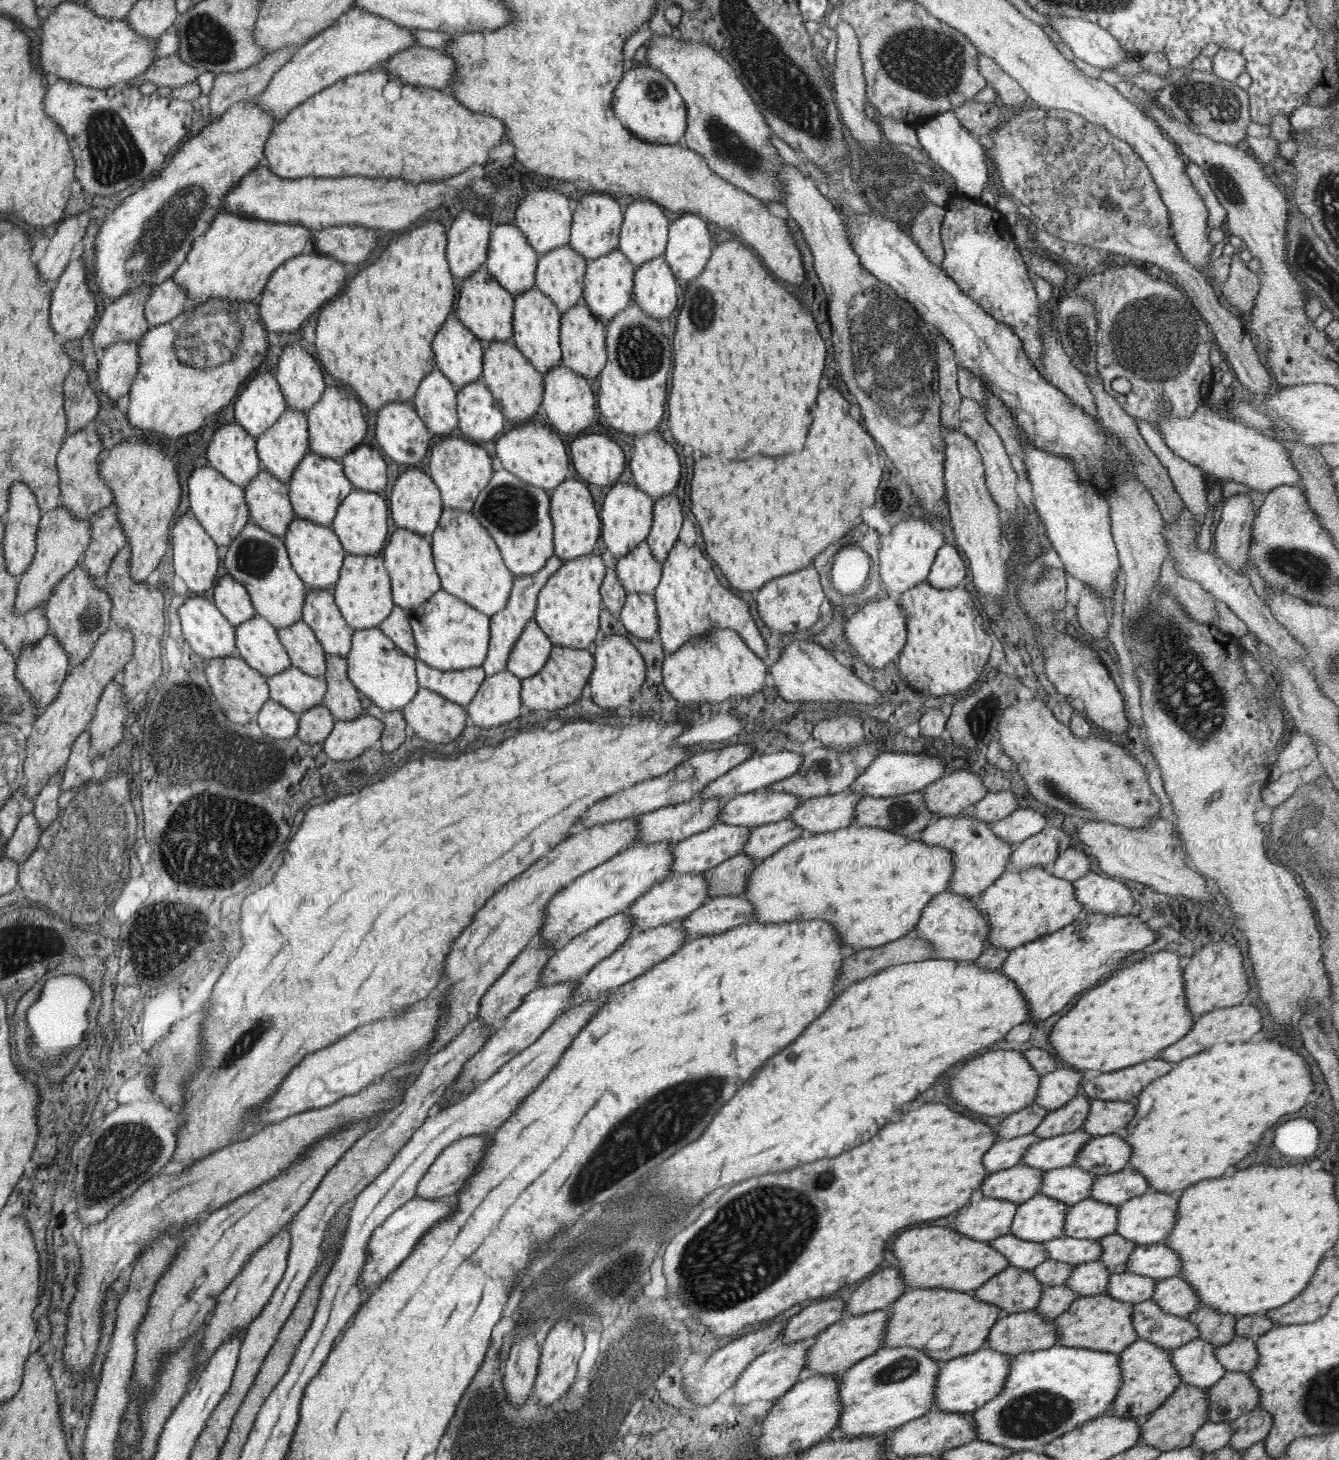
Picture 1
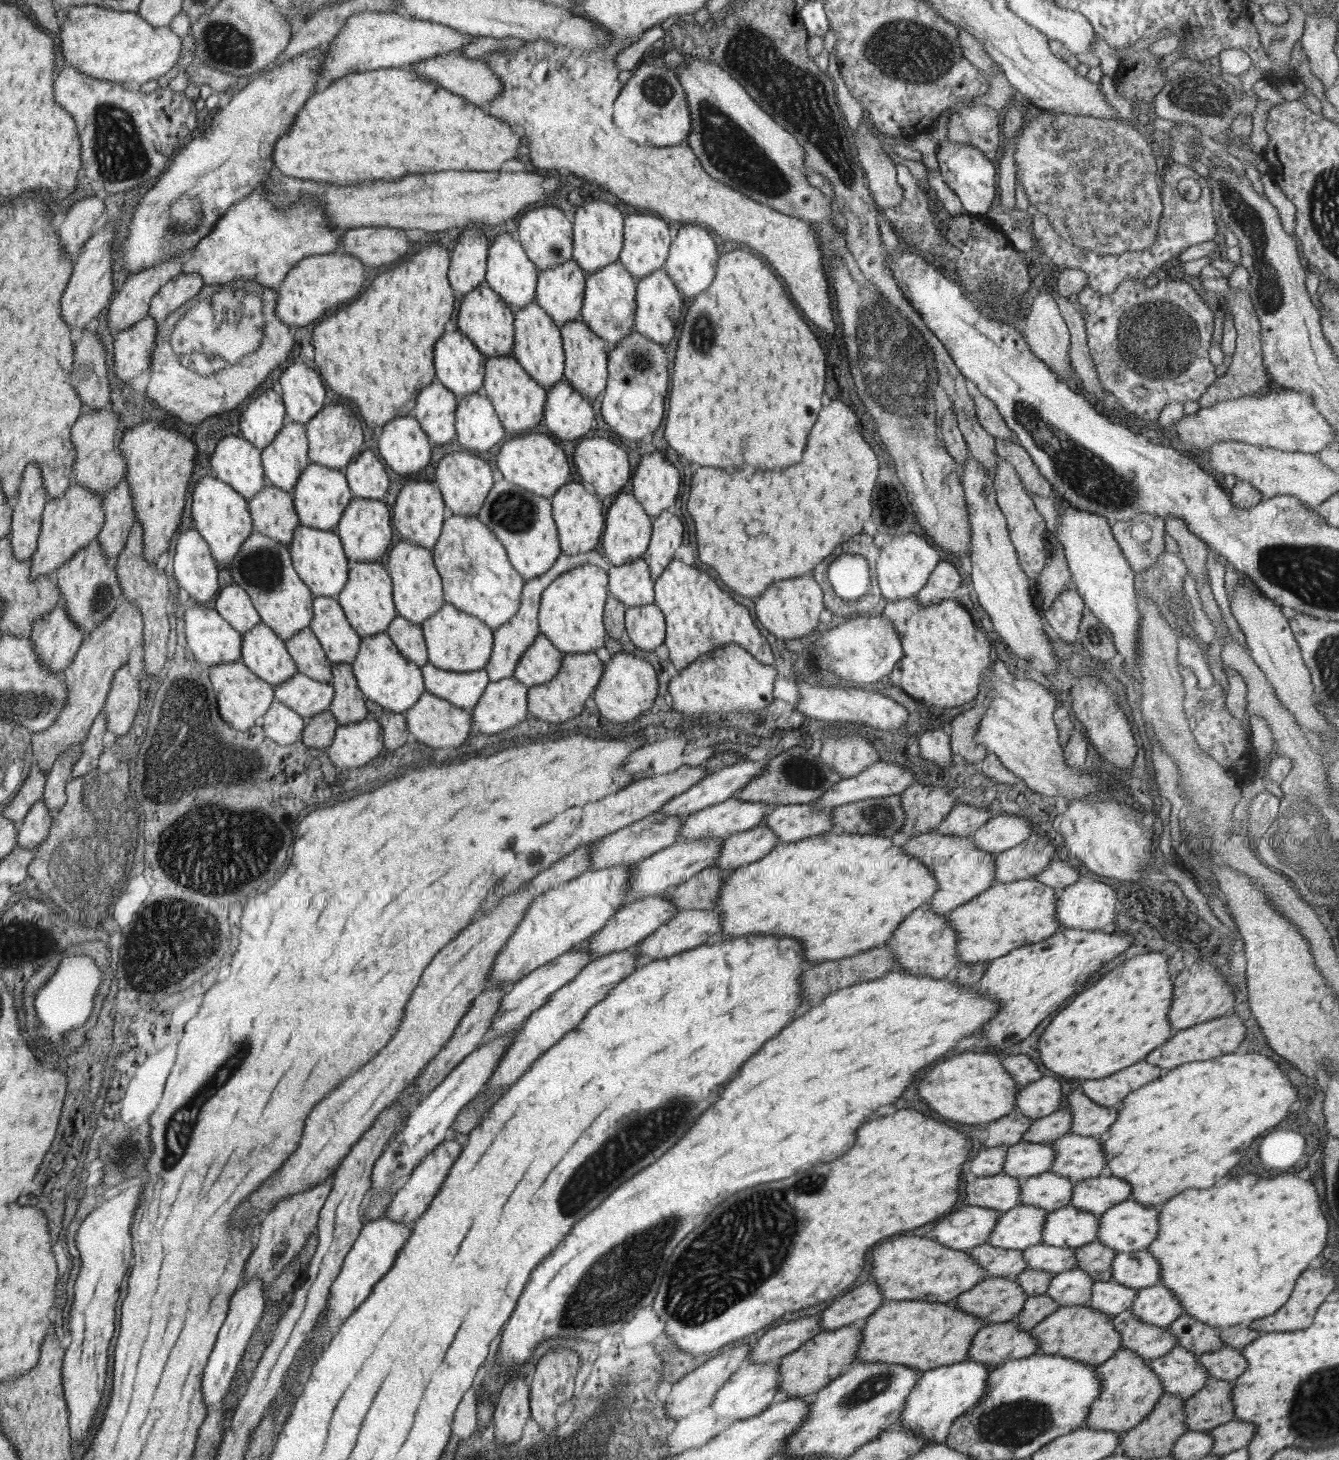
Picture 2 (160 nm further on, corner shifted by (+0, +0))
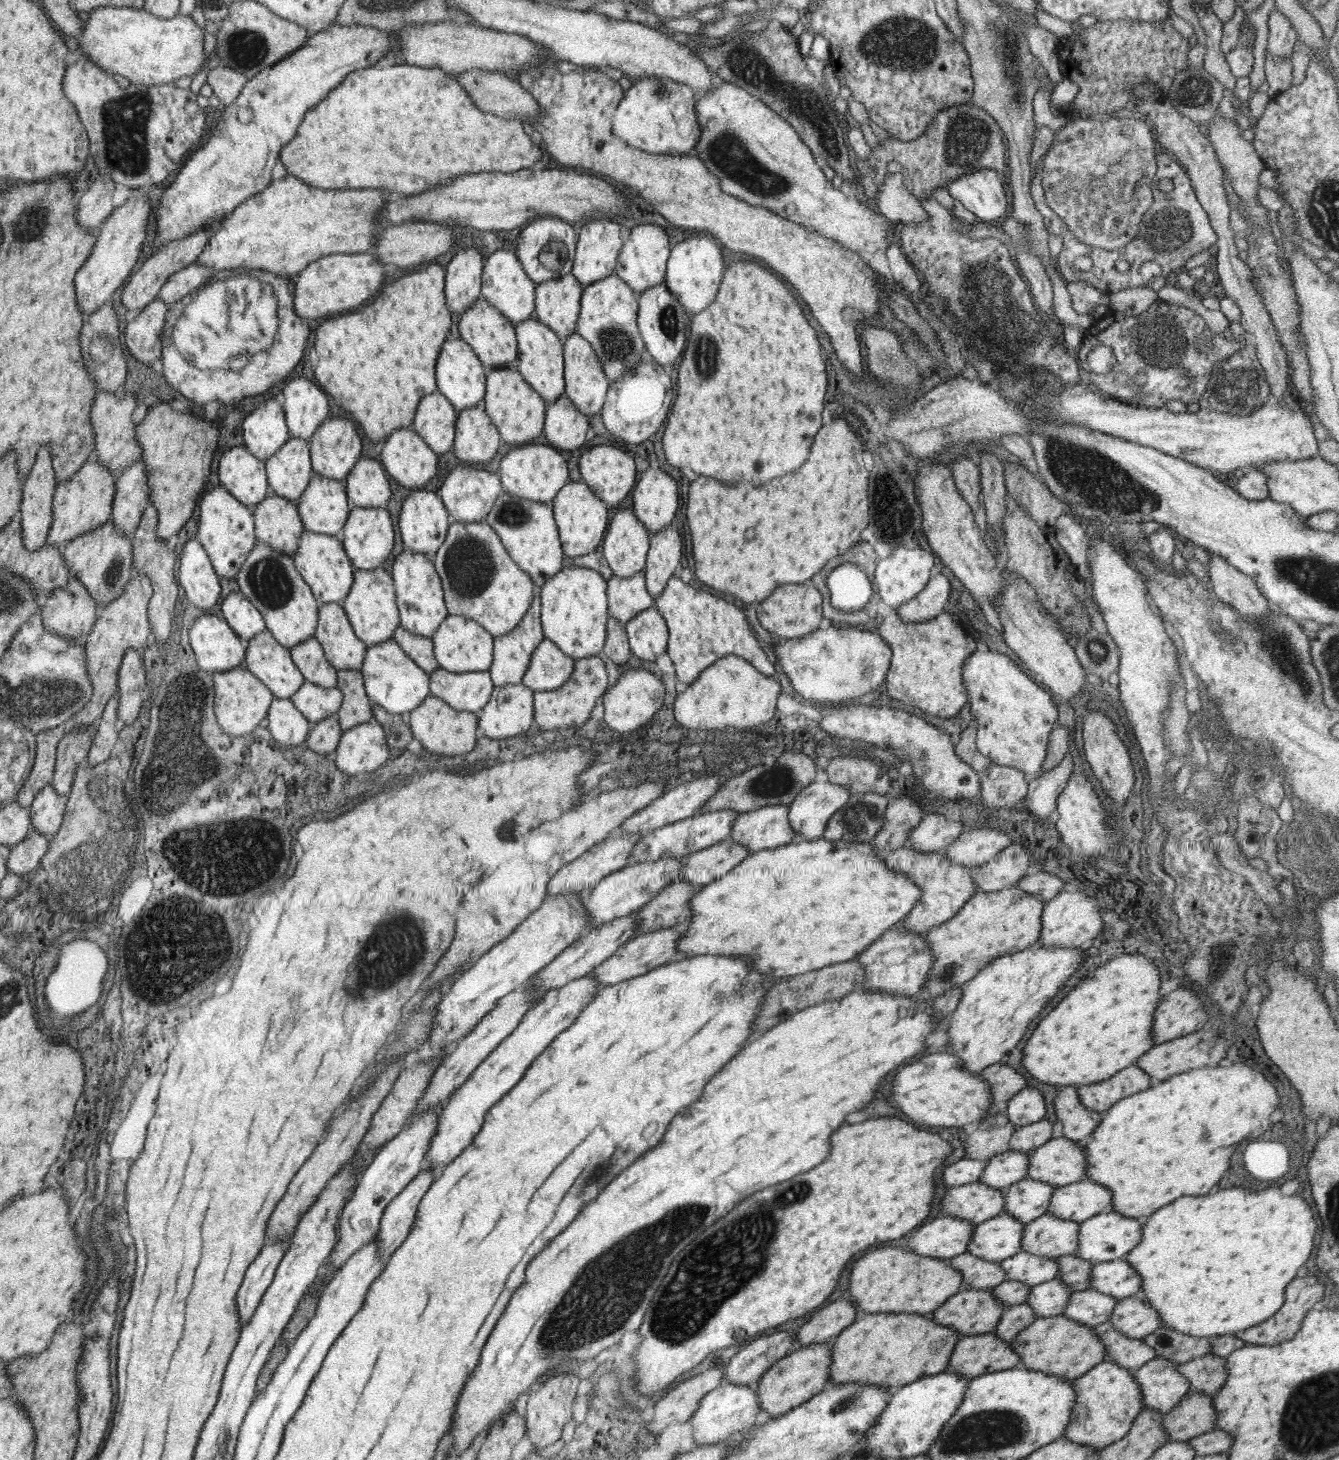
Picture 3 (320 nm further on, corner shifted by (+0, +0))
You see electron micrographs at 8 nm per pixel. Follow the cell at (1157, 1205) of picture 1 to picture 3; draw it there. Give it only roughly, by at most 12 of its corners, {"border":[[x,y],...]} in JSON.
{"border":[[1113,1210],[1078,1223],[1077,1258],[1123,1258],[1143,1219]]}

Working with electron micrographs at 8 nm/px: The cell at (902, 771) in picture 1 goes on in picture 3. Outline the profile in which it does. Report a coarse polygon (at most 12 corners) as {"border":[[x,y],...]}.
{"border":[[811,781],[787,809],[795,841],[820,838],[850,796],[844,786]]}

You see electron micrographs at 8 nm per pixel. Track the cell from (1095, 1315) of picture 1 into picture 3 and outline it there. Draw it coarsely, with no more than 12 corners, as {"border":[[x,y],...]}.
{"border":[[1062,1314],[1037,1317],[1009,1343],[1025,1369],[1072,1380],[1103,1343]]}

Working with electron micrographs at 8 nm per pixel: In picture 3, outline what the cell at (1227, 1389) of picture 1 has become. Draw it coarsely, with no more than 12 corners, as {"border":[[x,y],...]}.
{"border":[[1188,1392],[1163,1417],[1167,1441],[1215,1429],[1212,1398]]}

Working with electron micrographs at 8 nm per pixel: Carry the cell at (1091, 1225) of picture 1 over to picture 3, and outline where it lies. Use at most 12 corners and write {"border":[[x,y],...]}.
{"border":[[1046,1212],[1023,1225],[1020,1250],[1073,1255],[1078,1223]]}

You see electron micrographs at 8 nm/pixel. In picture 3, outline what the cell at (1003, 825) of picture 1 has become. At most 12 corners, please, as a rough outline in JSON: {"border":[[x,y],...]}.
{"border":[[981,828],[963,831],[943,851],[971,870],[1013,841]]}

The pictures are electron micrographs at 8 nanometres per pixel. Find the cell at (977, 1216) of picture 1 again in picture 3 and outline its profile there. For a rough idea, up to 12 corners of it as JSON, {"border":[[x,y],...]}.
{"border":[[939,1214],[904,1248],[950,1259],[966,1252],[974,1226]]}

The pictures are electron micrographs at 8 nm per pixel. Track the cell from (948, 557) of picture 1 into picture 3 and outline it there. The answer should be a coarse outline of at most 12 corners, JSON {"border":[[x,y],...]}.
{"border":[[934,572],[895,608],[902,622],[926,622],[946,610],[949,581]]}

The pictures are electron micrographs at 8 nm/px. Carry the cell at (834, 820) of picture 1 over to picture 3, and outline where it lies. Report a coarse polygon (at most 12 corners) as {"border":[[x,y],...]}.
{"border":[[785,805],[737,813],[727,838],[751,853],[794,842]]}

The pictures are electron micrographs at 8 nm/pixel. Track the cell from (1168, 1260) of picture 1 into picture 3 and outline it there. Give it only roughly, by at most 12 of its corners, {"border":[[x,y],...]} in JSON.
{"border":[[1124,1257],[1093,1265],[1088,1288],[1115,1300],[1139,1294]]}

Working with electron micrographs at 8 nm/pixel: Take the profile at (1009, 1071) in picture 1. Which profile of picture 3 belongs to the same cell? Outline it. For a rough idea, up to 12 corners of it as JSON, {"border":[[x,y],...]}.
{"border":[[945,1052],[897,1068],[887,1100],[930,1126],[987,1117],[989,1085]]}

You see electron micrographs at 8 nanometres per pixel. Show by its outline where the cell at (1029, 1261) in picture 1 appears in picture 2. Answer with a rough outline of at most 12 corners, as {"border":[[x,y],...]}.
{"border":[[986,1243],[968,1255],[989,1277],[1006,1278],[1026,1268],[1021,1250]]}

